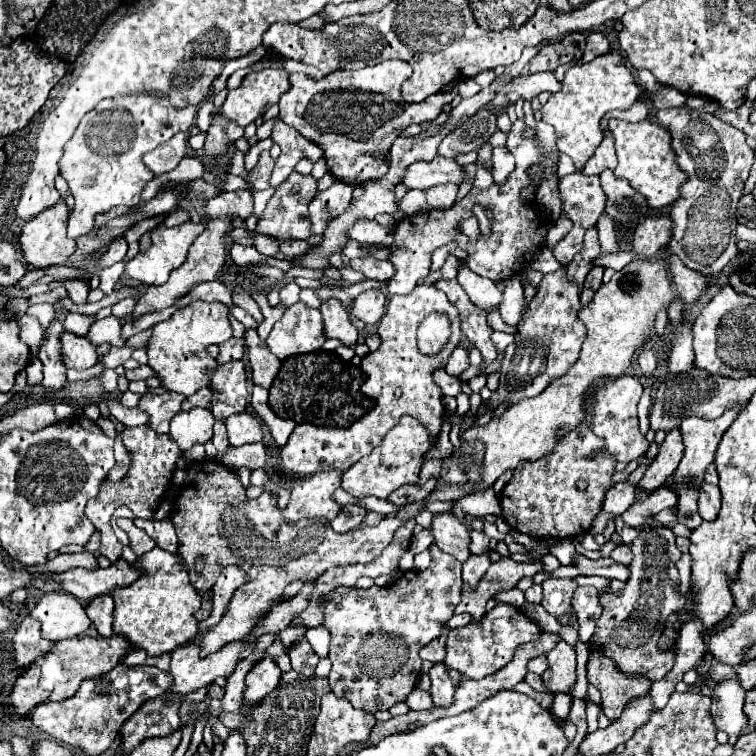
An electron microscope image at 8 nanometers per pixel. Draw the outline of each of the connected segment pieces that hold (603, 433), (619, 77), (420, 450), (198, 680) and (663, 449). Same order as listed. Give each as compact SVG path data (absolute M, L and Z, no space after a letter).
M621 375L617 379L609 379L591 391L593 397L591 429L597 437L605 439L605 451L609 455L623 457L623 461L627 463L643 457L649 449L649 441L639 433L639 421L637 421L637 403L641 399L641 393L643 387L639 379L633 375Z
M609 51L607 55L595 57L589 63L577 63L567 69L561 91L553 93L543 105L543 121L555 127L557 147L561 153L569 155L577 167L583 169L587 159L603 141L603 131L599 127L601 117L611 109L629 109L641 95L639 85L633 79L631 69L625 65L621 53Z
M401 417L401 421L385 435L379 447L375 447L367 457L359 459L349 471L341 477L341 489L351 493L353 497L377 497L387 499L387 495L399 489L405 483L415 483L419 477L419 469L423 463L423 455L431 449L431 441L427 429L415 417Z
M247 639L239 643L229 643L221 651L199 659L199 645L187 643L171 651L169 673L173 675L173 685L167 689L171 695L185 697L201 687L211 685L217 677L229 677L237 665L241 647L247 645Z
M673 429L667 433L665 441L659 447L657 457L653 459L653 463L647 467L643 479L639 481L639 487L643 491L655 491L659 487L663 487L665 479L675 471L675 467L679 465L679 459L683 457L683 441L681 441L681 431Z

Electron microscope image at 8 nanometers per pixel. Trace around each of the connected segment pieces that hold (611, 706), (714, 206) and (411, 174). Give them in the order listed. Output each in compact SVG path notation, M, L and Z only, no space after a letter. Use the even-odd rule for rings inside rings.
M595 653L589 655L587 677L589 683L599 689L601 709L609 721L619 719L621 711L635 697L643 697L651 689L651 681L647 681L647 677L627 677L621 671L617 671L607 657L599 657Z
M683 107L661 109L655 117L673 135L671 147L675 151L677 165L689 179L683 183L681 197L673 203L671 209L673 237L667 245L669 247L667 253L677 255L685 263L685 267L691 267L701 275L707 275L709 283L715 283L723 267L739 253L735 245L737 243L735 209L739 197L743 195L741 187L745 185L749 169L755 161L755 151L747 145L747 135L743 131L735 129L733 125L717 117L711 115L693 117L693 113L685 111ZM739 151L743 151L743 155L739 155ZM717 193L721 193L723 197L717 197Z
M435 157L431 163L413 163L407 169L405 185L409 189L429 189L443 183L461 185L465 179L463 167L455 159Z

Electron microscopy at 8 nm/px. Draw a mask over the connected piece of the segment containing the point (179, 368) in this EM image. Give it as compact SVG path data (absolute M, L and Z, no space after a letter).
M193 301L189 307L177 309L169 321L161 321L153 327L153 335L147 345L149 367L157 373L163 389L189 397L199 389L209 387L211 375L217 369L217 361L207 353L207 347L219 345L233 337L227 313L229 307L223 303Z

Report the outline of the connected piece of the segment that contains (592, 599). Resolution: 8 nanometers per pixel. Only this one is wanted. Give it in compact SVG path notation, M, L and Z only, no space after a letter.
M577 587L575 595L573 595L573 607L577 611L581 643L589 643L593 629L595 629L595 621L599 619L601 605L599 605L597 595L599 595L599 591L595 587Z

